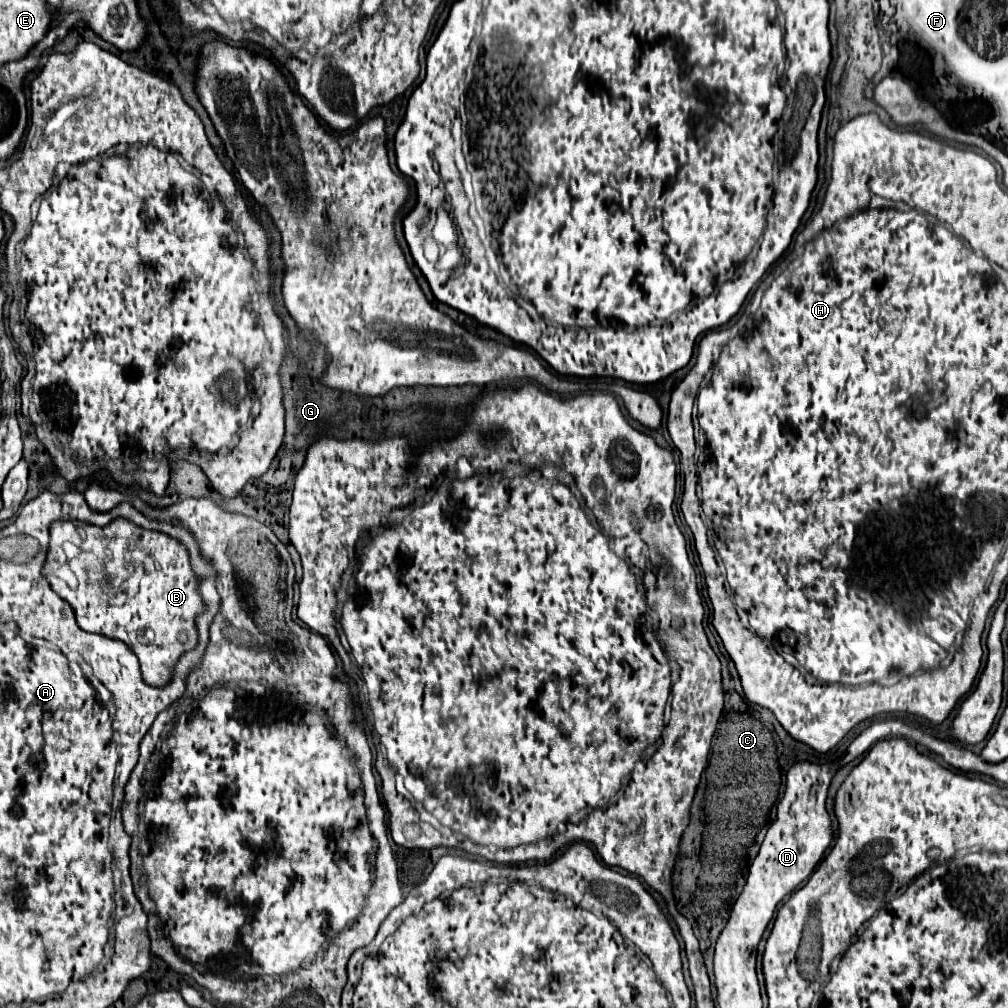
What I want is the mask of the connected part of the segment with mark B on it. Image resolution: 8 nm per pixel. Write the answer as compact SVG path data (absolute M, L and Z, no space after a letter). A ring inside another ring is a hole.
M117 518L113 520L111 524L107 524L105 528L99 528L99 526L93 526L93 524L87 524L87 522L81 522L81 520L57 520L57 522L51 522L49 526L49 550L47 550L47 560L45 560L45 566L43 566L43 576L47 578L49 586L63 598L69 602L69 606L73 608L75 612L75 618L77 618L77 624L79 628L87 630L87 632L95 632L95 634L103 634L107 638L113 638L113 640L121 640L127 644L127 648L137 656L139 664L141 664L141 672L143 672L143 682L149 684L149 686L157 686L157 688L163 688L171 682L173 678L173 666L177 664L177 660L193 650L199 642L199 634L197 634L197 624L195 624L195 618L205 610L205 602L199 594L199 578L197 574L193 572L191 568L191 562L189 562L189 550L175 538L163 534L163 532L151 532L151 530L145 530L145 528L137 528L135 524L123 520L123 518ZM135 560L141 560L143 566L145 566L145 574L139 582L139 586L135 590L129 590L125 588L125 582L129 578L129 566L135 562Z

